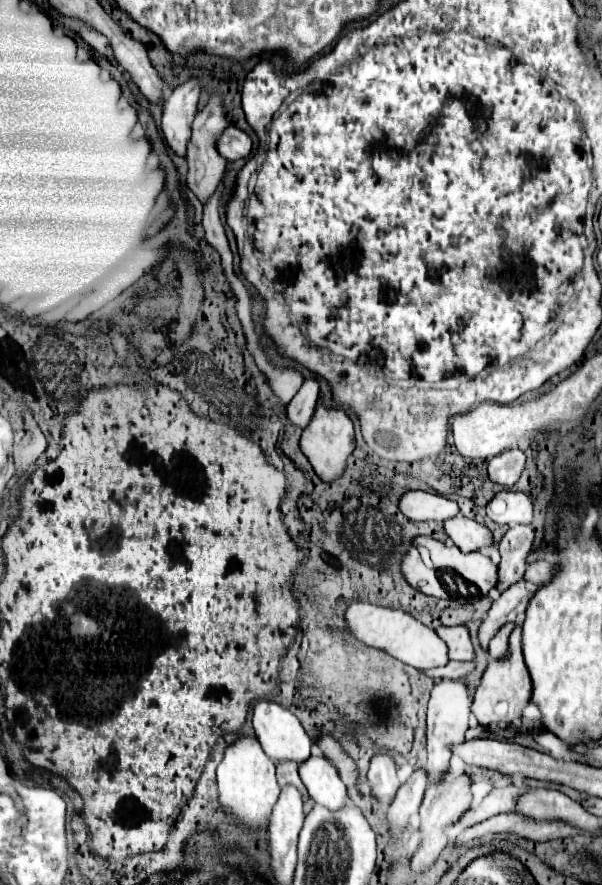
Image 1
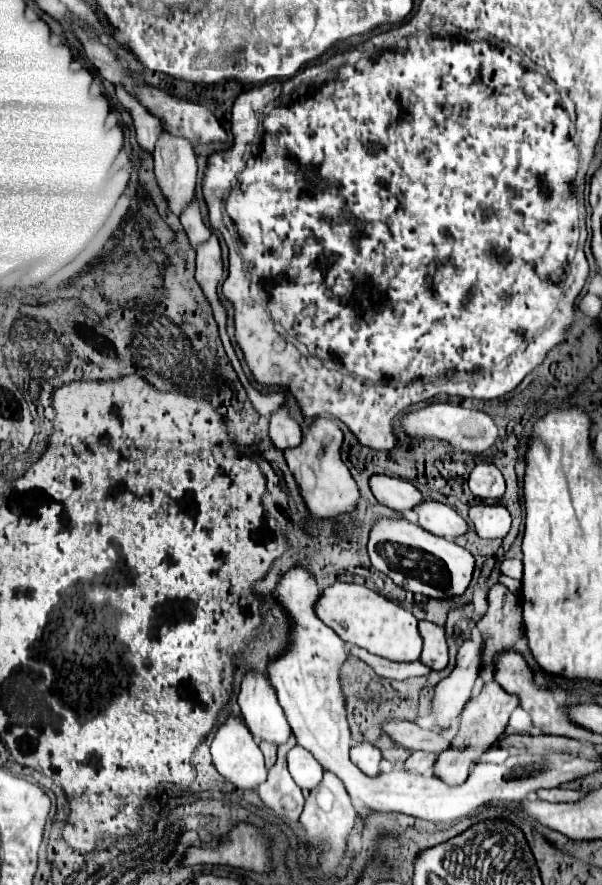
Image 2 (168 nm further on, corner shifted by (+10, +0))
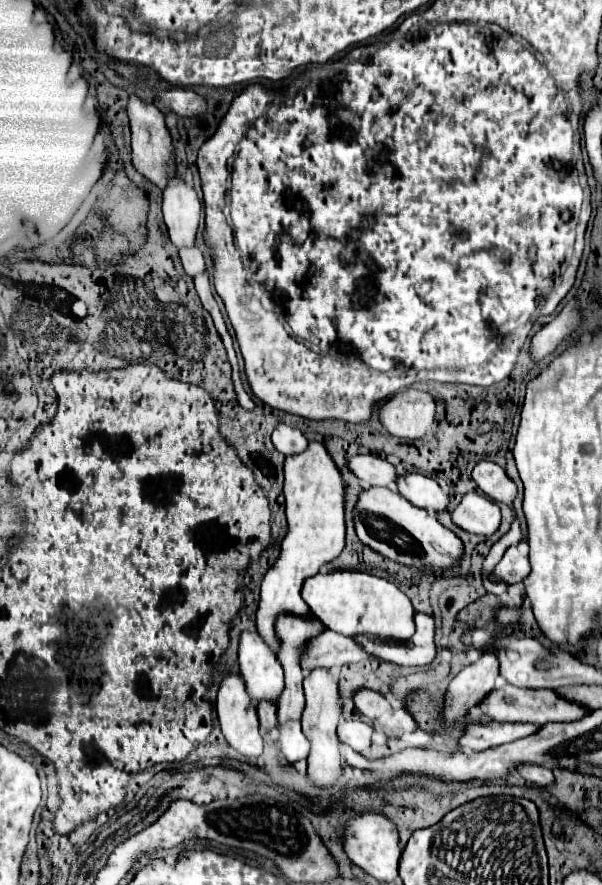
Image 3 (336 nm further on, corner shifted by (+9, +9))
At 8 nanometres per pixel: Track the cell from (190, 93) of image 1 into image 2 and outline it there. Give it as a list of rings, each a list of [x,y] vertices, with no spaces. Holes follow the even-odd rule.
[[[162,130],[154,148],[154,174],[174,214],[180,216],[182,206],[190,202],[196,188],[196,154],[194,148],[168,130]]]

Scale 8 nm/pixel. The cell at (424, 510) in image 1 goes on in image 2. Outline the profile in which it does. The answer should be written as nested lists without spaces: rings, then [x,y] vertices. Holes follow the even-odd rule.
[[[372,476],[370,478],[370,488],[374,498],[392,508],[394,512],[404,512],[404,510],[412,510],[418,504],[424,502],[424,496],[420,494],[420,490],[400,478],[390,478],[390,476]]]

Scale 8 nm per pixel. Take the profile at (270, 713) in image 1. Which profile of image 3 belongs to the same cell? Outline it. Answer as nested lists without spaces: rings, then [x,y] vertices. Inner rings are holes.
[[[257,629],[241,631],[239,667],[251,699],[279,699],[283,691],[283,667]]]

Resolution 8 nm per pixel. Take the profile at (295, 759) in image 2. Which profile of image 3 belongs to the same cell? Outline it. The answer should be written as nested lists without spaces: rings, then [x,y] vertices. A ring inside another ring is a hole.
[[[285,721],[279,727],[279,747],[287,761],[295,763],[299,759],[309,757],[309,741],[303,737],[299,721]]]

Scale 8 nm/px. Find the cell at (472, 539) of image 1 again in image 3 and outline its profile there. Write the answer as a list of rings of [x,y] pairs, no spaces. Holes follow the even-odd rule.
[[[405,473],[397,477],[397,489],[403,497],[411,499],[413,505],[425,509],[427,513],[435,515],[437,511],[447,509],[449,495],[441,491],[437,481],[425,477],[421,473]]]

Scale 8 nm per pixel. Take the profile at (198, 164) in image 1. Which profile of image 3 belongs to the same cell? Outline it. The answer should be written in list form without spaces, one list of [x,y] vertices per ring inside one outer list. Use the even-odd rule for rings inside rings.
[[[191,247],[191,249],[181,249],[179,251],[179,257],[181,257],[181,263],[183,263],[183,269],[189,277],[195,277],[199,273],[205,271],[205,259],[203,259],[203,253],[197,249],[197,247]]]

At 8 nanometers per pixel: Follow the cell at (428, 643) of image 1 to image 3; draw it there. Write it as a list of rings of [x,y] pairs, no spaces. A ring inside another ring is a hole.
[[[361,571],[317,573],[313,577],[307,577],[307,581],[303,583],[301,597],[309,605],[311,613],[327,625],[327,629],[333,629],[343,635],[371,633],[379,637],[405,641],[407,637],[411,637],[411,633],[415,633],[415,611],[409,597],[395,583],[377,575]]]

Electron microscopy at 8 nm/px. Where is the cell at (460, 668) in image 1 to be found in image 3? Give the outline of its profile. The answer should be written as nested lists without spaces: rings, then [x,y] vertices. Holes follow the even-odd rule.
[[[327,629],[323,635],[315,637],[315,641],[309,641],[307,651],[301,657],[301,669],[307,675],[317,665],[341,667],[345,663],[355,663],[361,659],[371,659],[371,655],[363,655],[363,651],[355,647],[355,641],[351,637]]]

